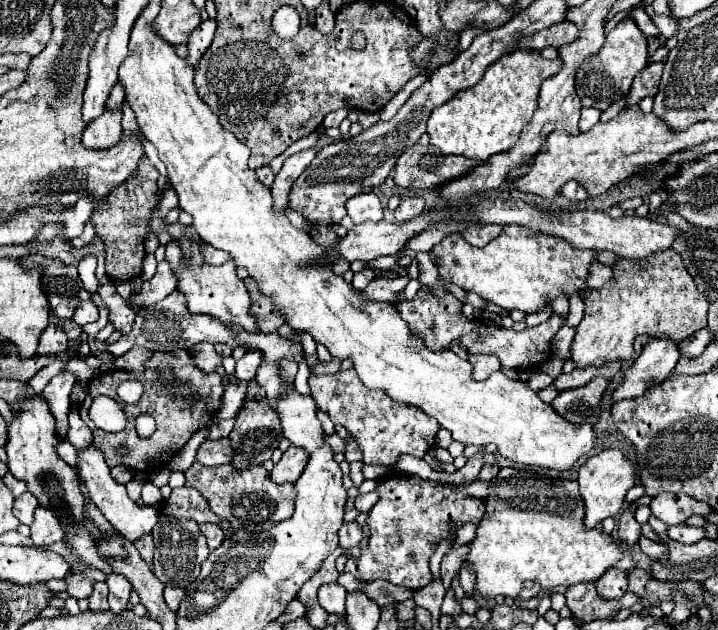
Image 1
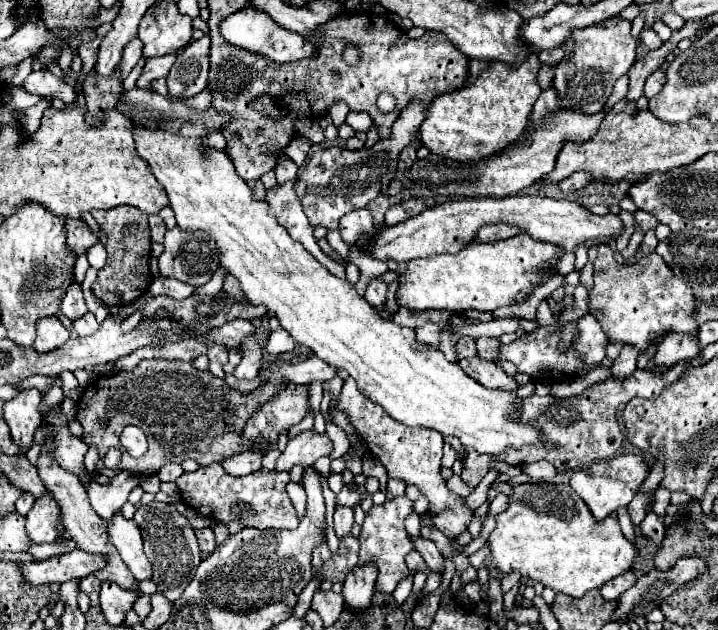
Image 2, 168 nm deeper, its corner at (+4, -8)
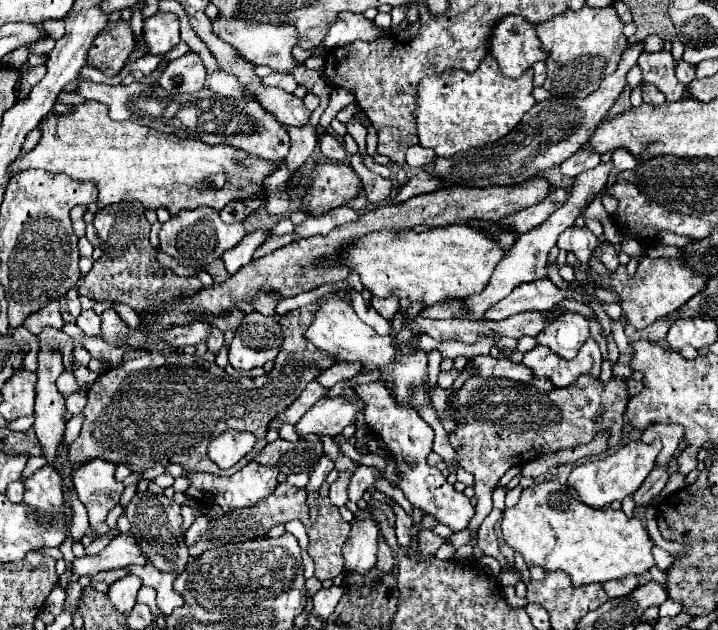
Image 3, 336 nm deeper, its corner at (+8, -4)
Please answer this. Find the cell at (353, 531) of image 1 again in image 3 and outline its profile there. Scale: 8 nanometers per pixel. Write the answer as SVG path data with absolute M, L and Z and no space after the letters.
M338 472L338 478L330 484L330 500L336 506L342 506L348 502L348 482L352 478L352 472Z

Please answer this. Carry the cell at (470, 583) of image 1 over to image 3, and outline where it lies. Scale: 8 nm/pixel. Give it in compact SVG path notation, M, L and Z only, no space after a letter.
M474 376L466 380L450 400L450 406L458 414L458 424L456 430L448 434L448 442L456 450L458 466L476 478L474 490L478 506L470 528L478 530L482 520L490 514L492 492L512 466L522 466L550 452L588 444L602 428L610 430L608 448L618 448L624 436L622 416L626 402L626 384L622 378L612 378L602 386L600 380L592 380L592 376L580 376L576 384L554 388L548 394L530 384L506 378Z

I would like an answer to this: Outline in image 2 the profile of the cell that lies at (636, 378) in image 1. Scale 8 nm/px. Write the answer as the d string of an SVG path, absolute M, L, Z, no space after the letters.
M668 336L662 338L662 342L656 346L656 354L652 358L654 366L666 366L670 368L672 364L680 360L688 360L700 352L696 344L696 336Z

